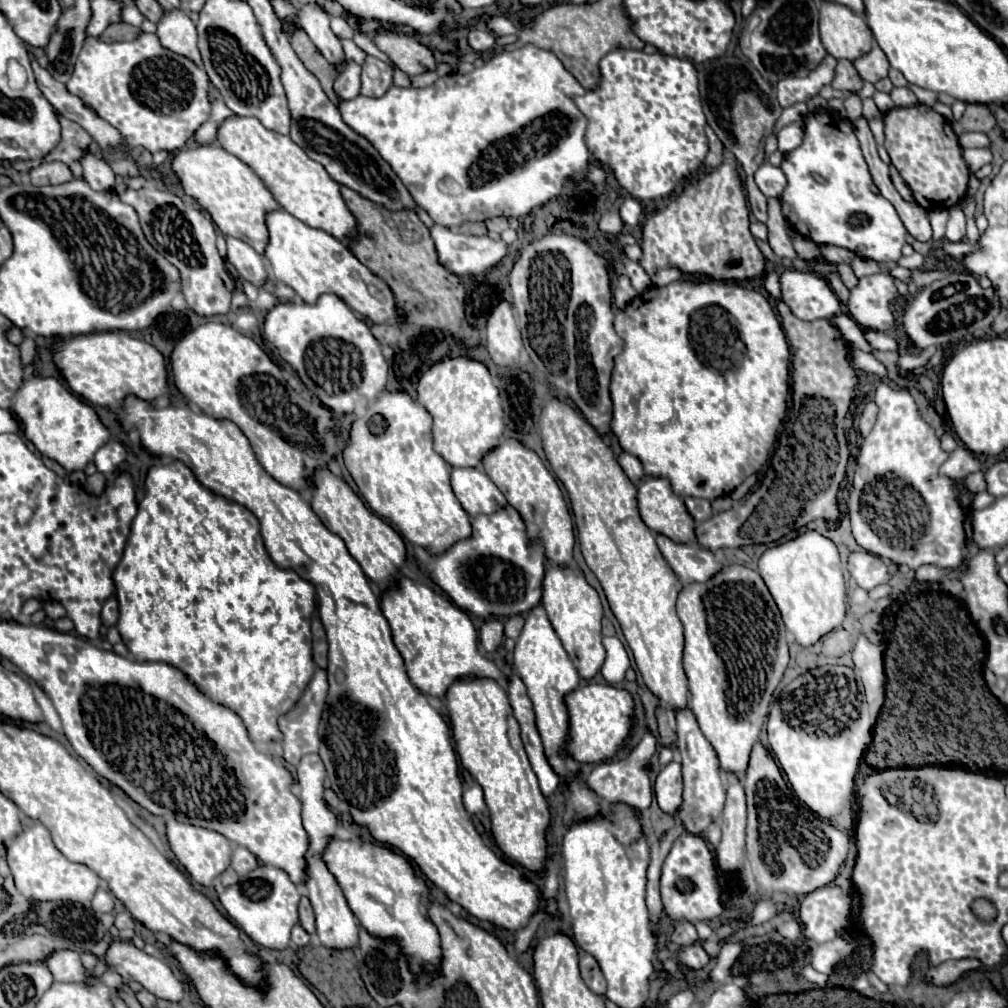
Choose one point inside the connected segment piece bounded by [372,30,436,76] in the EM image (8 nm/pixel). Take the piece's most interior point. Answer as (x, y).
(413, 57)

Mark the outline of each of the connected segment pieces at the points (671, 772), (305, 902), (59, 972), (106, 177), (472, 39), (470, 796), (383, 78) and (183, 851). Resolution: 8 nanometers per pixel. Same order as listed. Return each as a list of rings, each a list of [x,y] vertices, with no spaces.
[[[680,762],[666,764],[654,784],[654,794],[658,800],[658,806],[666,814],[674,814],[682,804],[682,772]]]
[[[302,896],[300,900],[300,906],[298,906],[298,914],[300,914],[300,926],[308,932],[308,934],[314,934],[314,912],[312,912],[312,906],[310,906],[310,900],[306,896]]]
[[[60,950],[54,952],[48,960],[46,960],[48,970],[52,972],[54,980],[58,982],[76,982],[76,980],[88,980],[84,966],[80,964],[80,958],[76,952],[68,952],[68,950]]]
[[[94,154],[82,156],[82,168],[84,168],[84,180],[94,190],[112,190],[114,188],[114,172],[112,168]]]
[[[470,30],[468,32],[468,44],[476,52],[486,52],[494,46],[494,36],[490,32],[484,32],[484,30]]]
[[[478,784],[472,786],[472,788],[468,788],[468,790],[462,794],[462,800],[464,800],[464,806],[466,806],[468,814],[482,814],[482,812],[486,812],[482,788],[480,788]]]
[[[368,56],[362,64],[362,94],[364,96],[382,96],[392,86],[392,68],[374,58]]]
[[[166,820],[166,830],[168,830],[168,842],[180,864],[188,870],[190,878],[202,886],[210,886],[216,876],[220,876],[228,866],[230,866],[230,840],[224,838],[220,832],[192,826],[192,824],[182,824],[178,820]]]

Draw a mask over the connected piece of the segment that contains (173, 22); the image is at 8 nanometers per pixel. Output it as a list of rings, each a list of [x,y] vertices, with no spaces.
[[[182,8],[164,10],[164,14],[156,26],[158,26],[156,36],[160,38],[164,48],[168,48],[176,54],[188,56],[192,62],[202,66],[200,52],[196,48],[196,40],[198,40],[196,38],[196,26]]]

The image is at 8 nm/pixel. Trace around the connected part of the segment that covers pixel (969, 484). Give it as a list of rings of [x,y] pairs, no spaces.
[[[974,472],[972,476],[968,476],[964,480],[964,486],[968,488],[968,492],[972,494],[978,494],[982,490],[986,490],[986,482],[984,482],[984,472]]]

